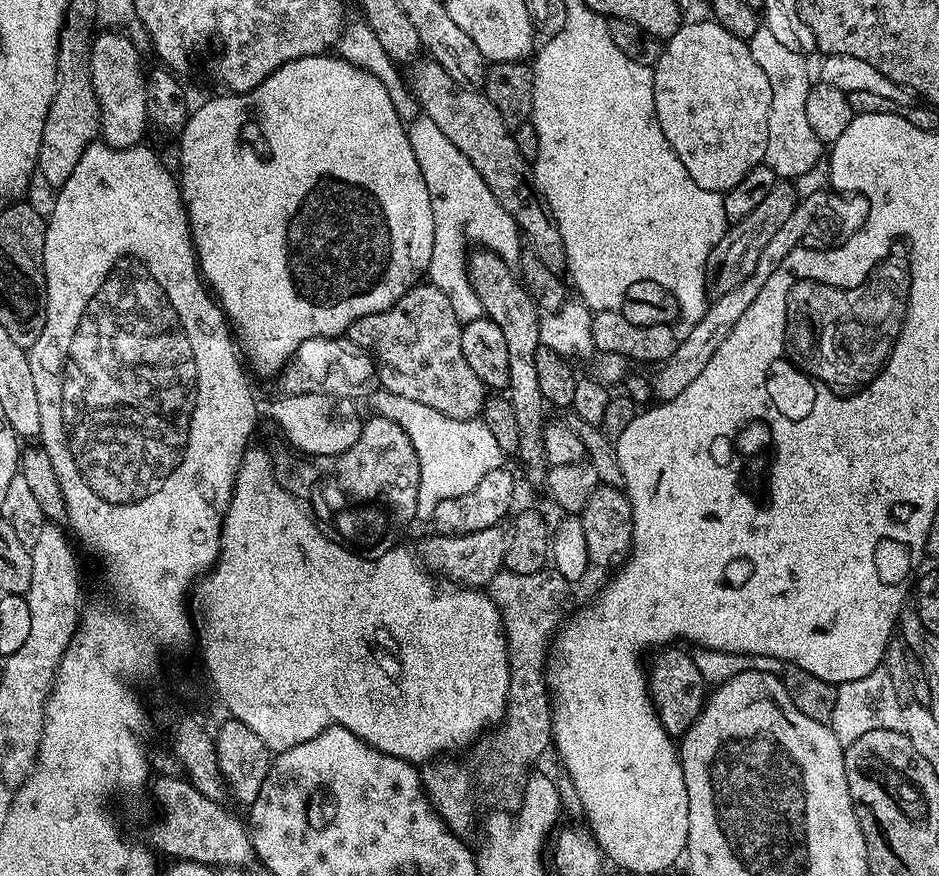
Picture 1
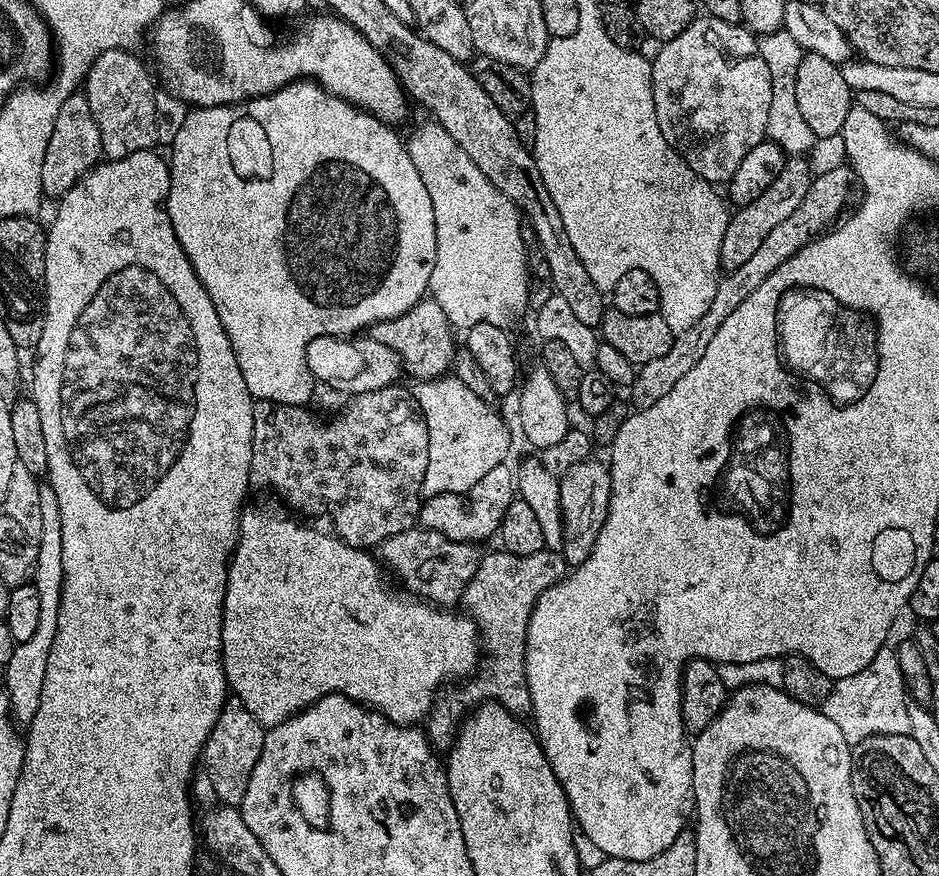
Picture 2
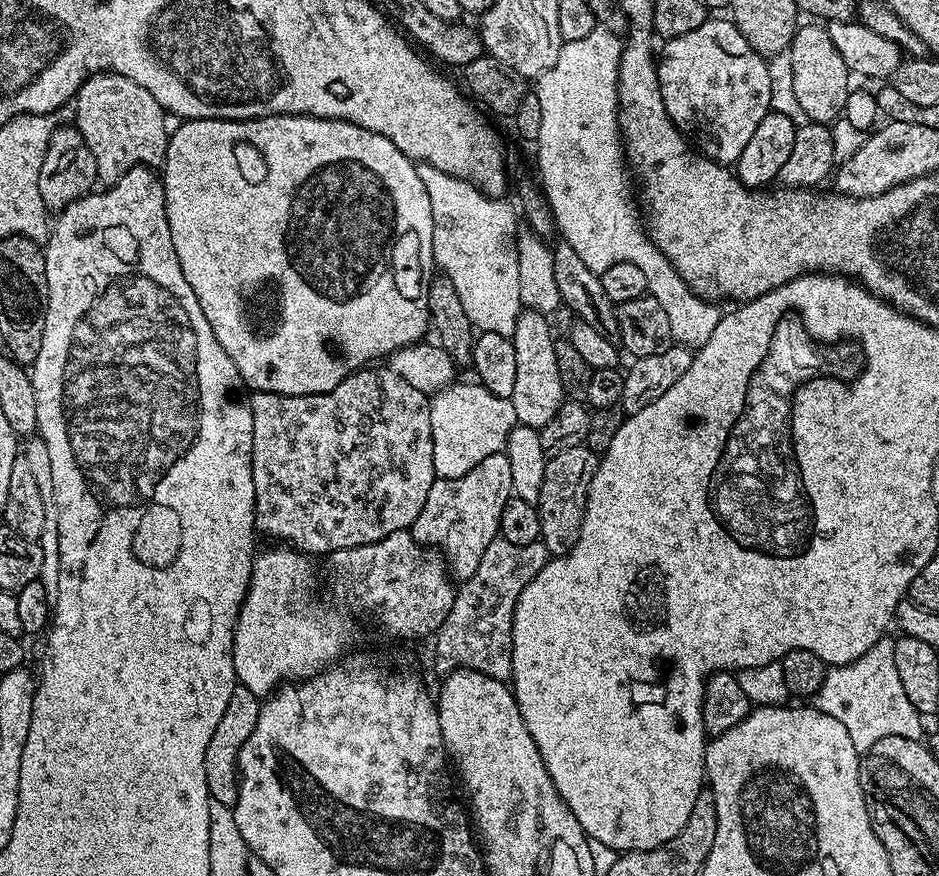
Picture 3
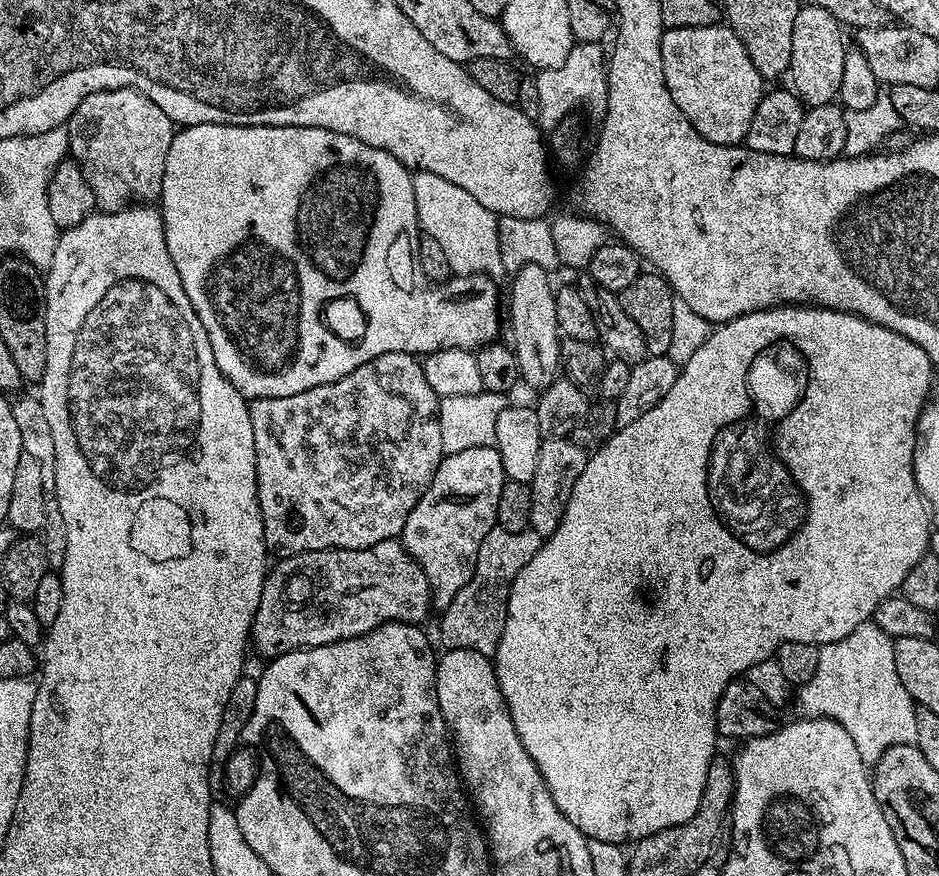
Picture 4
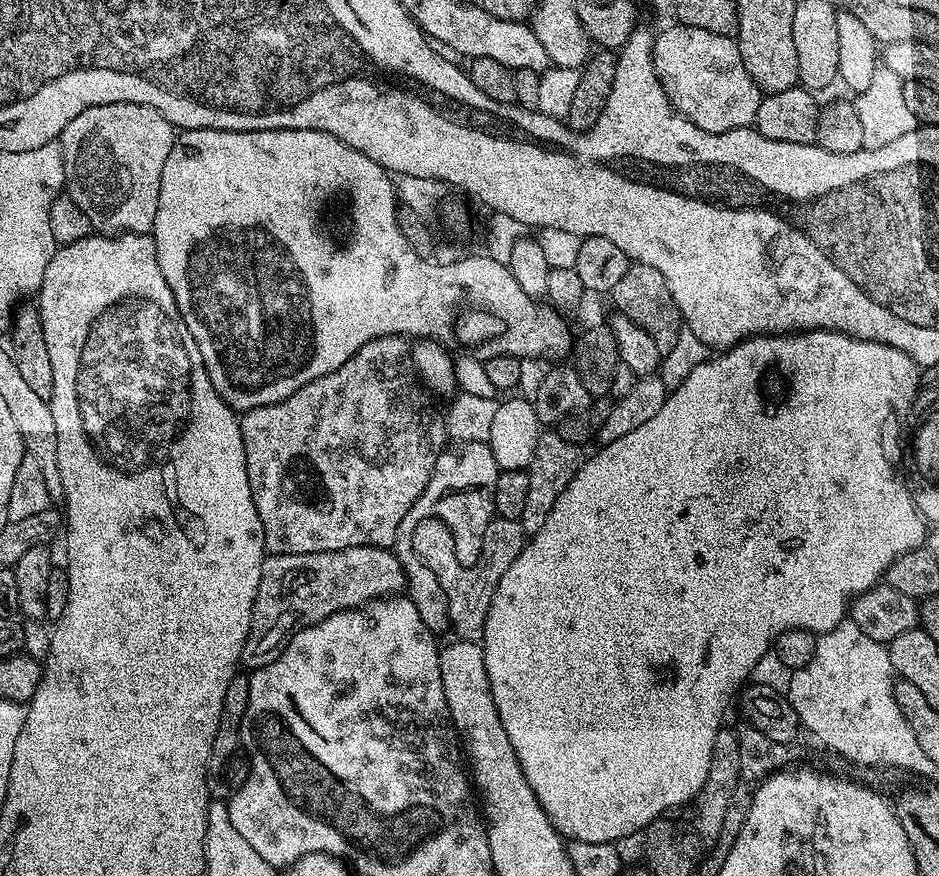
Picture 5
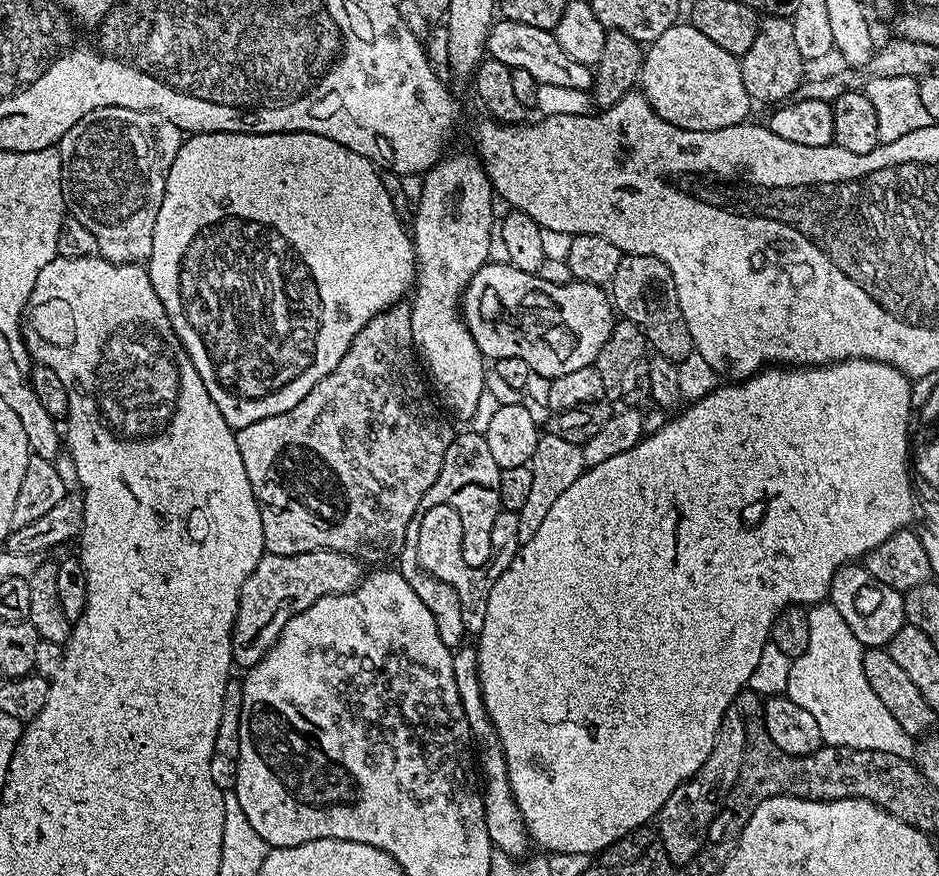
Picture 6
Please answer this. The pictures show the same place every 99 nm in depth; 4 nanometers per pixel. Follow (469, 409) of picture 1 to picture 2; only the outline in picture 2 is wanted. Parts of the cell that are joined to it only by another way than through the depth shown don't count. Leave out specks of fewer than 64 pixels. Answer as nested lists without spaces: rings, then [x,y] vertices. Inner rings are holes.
[[[430,298],[420,300],[406,314],[398,314],[398,318],[383,320],[373,324],[370,329],[371,339],[382,342],[382,346],[390,346],[394,354],[398,354],[403,371],[413,376],[413,381],[438,380],[451,369],[452,358],[458,344],[452,341],[454,329],[446,314],[442,314],[442,306]]]

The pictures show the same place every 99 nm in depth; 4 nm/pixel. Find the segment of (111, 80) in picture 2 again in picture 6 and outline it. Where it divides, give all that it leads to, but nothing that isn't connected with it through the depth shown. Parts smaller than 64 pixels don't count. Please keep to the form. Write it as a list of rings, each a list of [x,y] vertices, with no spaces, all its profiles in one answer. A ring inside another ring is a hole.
[[[106,106],[90,110],[66,130],[58,145],[62,166],[62,190],[67,215],[72,216],[98,242],[98,253],[112,264],[138,264],[147,261],[154,246],[154,222],[162,210],[166,178],[182,143],[182,133],[174,122],[157,112]]]

